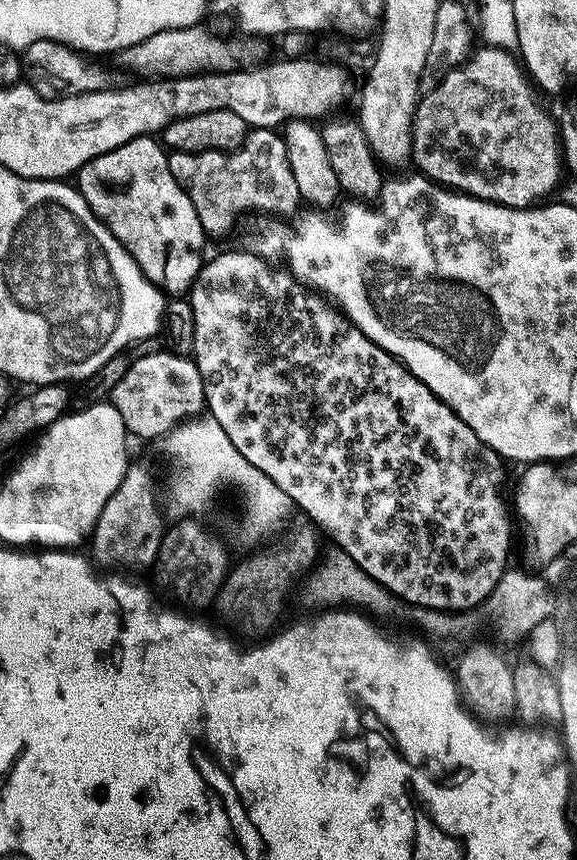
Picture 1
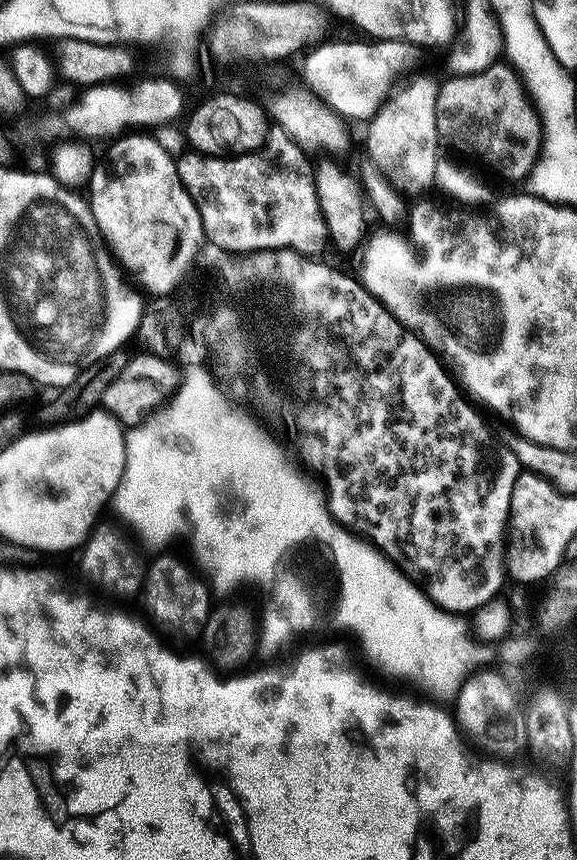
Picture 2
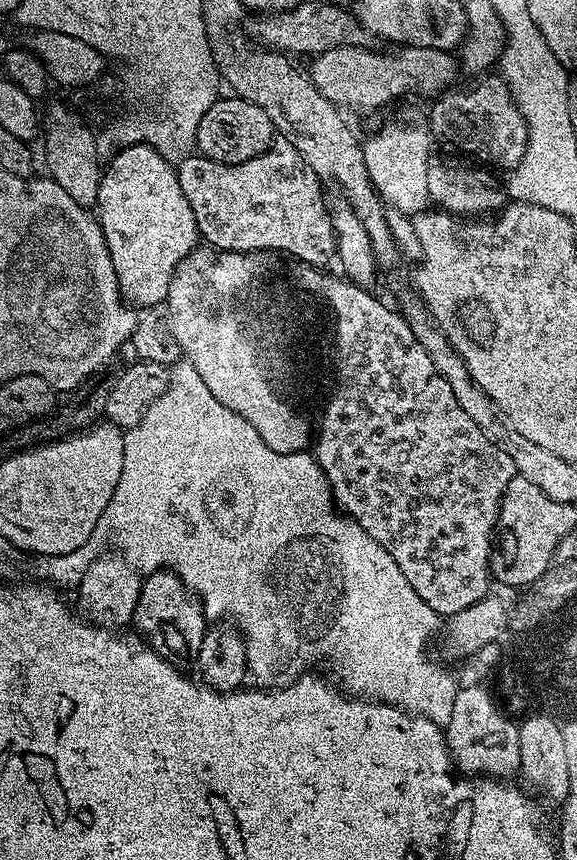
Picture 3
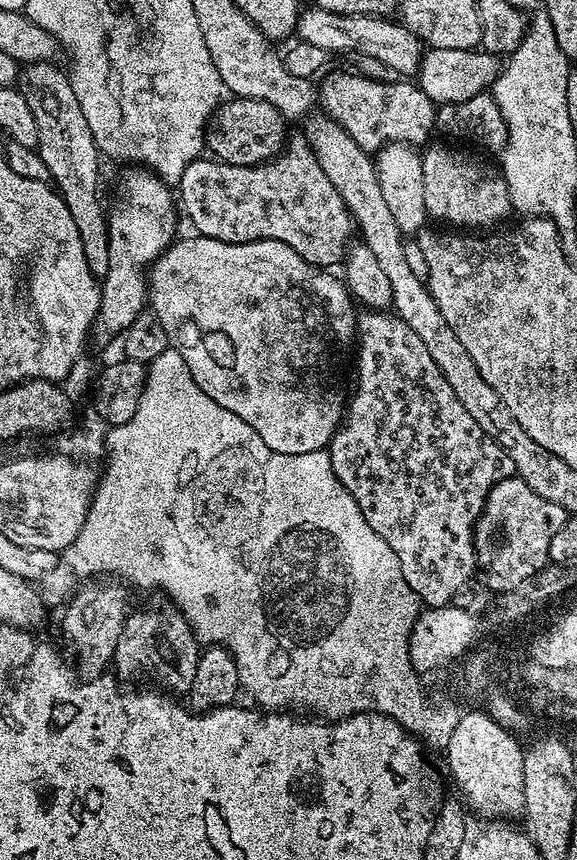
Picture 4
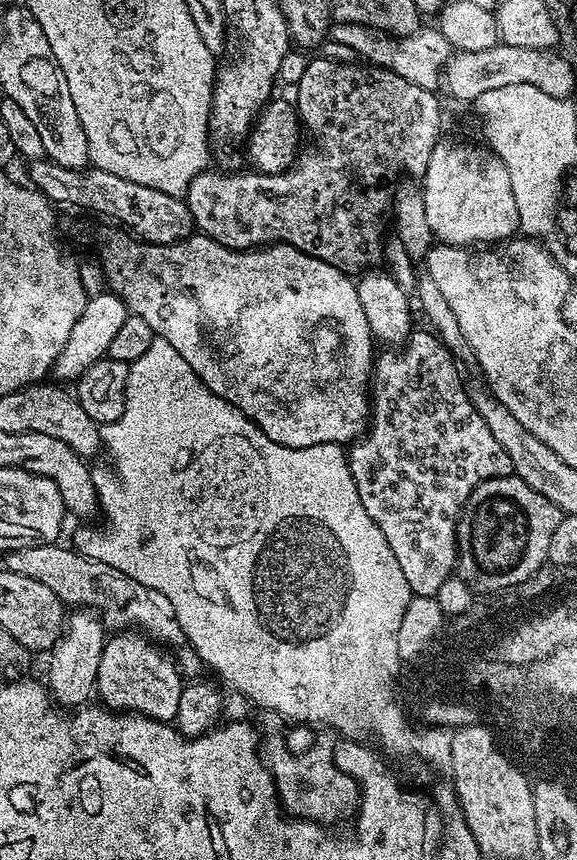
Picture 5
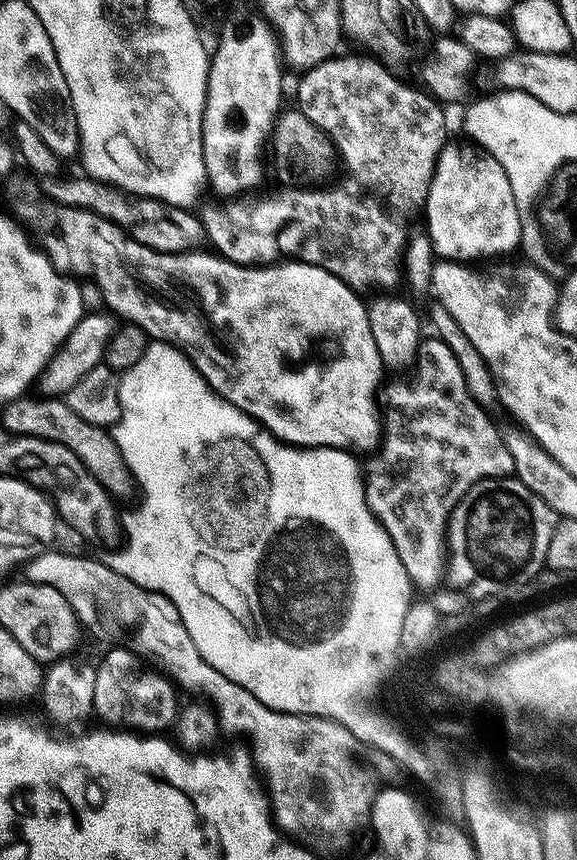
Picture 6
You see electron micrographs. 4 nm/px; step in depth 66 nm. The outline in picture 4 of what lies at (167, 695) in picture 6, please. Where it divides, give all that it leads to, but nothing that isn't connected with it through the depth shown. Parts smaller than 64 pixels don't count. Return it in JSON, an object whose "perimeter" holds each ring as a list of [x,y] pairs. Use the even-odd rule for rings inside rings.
{"perimeter":[[[160,599],[153,608],[129,611],[110,664],[113,669],[116,667],[115,675],[121,681],[153,676],[165,693],[184,698],[187,697],[190,686],[194,686],[194,674],[198,674],[202,645],[192,635],[192,627],[180,613],[180,609],[171,600]]]}

